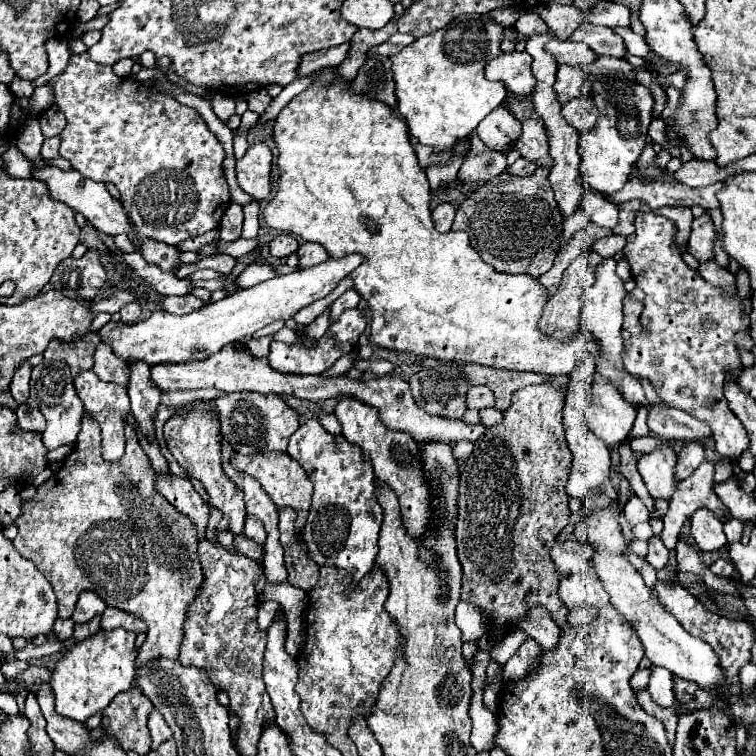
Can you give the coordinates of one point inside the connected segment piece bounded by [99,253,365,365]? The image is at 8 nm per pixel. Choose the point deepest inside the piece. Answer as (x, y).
(163, 337)

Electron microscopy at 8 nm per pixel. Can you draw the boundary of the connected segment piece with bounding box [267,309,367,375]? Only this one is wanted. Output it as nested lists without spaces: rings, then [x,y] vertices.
[[[345,309],[345,313],[341,313],[341,317],[337,321],[333,321],[333,325],[327,329],[327,333],[315,343],[315,345],[297,345],[297,343],[271,343],[271,353],[269,353],[269,365],[273,369],[277,369],[279,373],[289,373],[289,375],[321,375],[323,371],[327,371],[329,367],[333,367],[333,363],[353,351],[357,347],[359,335],[365,331],[367,327],[367,317],[363,309]]]

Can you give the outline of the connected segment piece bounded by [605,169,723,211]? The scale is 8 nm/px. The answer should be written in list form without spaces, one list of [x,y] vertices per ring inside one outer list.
[[[633,169],[621,191],[605,195],[609,201],[623,203],[629,199],[639,199],[649,205],[651,211],[659,207],[691,207],[701,205],[703,209],[717,207],[715,193],[723,183],[713,183],[707,187],[689,187],[669,175],[659,175],[647,181],[639,169]]]

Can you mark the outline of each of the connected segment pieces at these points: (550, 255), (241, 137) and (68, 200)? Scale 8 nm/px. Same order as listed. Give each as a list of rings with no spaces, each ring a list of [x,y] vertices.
[[[539,167],[529,177],[513,177],[509,173],[501,173],[499,177],[489,179],[485,185],[475,189],[457,209],[453,231],[465,231],[471,237],[473,249],[499,273],[527,273],[533,279],[539,279],[543,273],[547,273],[553,267],[555,249],[559,245],[561,233],[563,233],[563,217],[557,209],[557,203],[553,199],[553,191],[549,189],[547,181],[549,169]]]
[[[248,131],[236,134],[233,139],[235,159],[240,159],[241,155],[247,151],[249,145],[247,143]]]
[[[33,167],[31,169],[31,177],[37,181],[43,181],[47,185],[49,197],[55,201],[61,201],[65,205],[69,205],[73,211],[81,213],[97,231],[107,233],[107,235],[119,235],[119,233],[129,233],[129,219],[125,217],[123,205],[121,201],[115,201],[107,187],[95,181],[89,181],[87,177],[83,177],[77,169],[59,169],[59,167]]]

